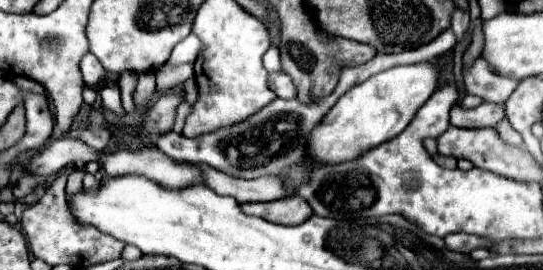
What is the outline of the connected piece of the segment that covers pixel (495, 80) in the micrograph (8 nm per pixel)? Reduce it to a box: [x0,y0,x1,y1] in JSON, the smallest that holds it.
[463,57,521,103]

